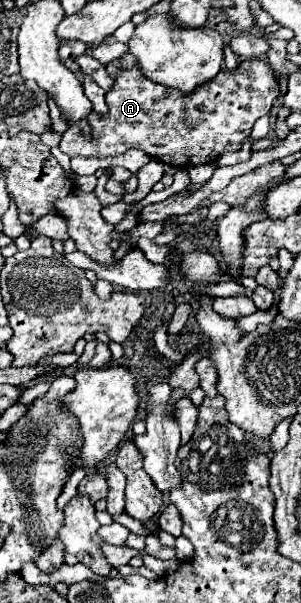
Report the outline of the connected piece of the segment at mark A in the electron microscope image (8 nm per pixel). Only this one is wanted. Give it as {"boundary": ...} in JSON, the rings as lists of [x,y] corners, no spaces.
{"boundary":[[[129,54],[109,62],[107,72],[115,80],[113,88],[105,96],[109,112],[103,116],[91,112],[87,116],[93,132],[89,140],[81,136],[81,128],[77,128],[77,124],[69,126],[59,144],[61,152],[69,156],[107,158],[137,148],[151,158],[177,168],[211,164],[223,152],[239,150],[243,140],[249,138],[253,124],[261,116],[269,114],[273,100],[279,96],[277,76],[261,58],[239,62],[233,72],[223,68],[213,80],[199,84],[193,94],[181,94],[175,88],[151,82],[141,72],[137,60]]]}

